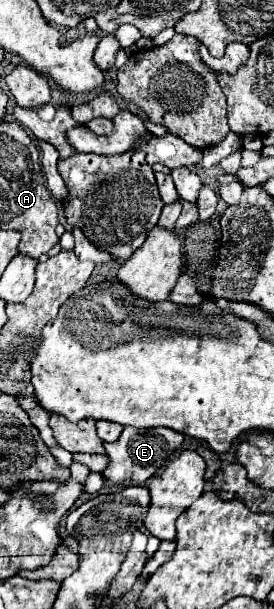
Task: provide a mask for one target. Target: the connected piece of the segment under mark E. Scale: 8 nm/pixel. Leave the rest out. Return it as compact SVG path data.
M124 427L120 439L116 443L104 443L106 455L110 457L110 465L104 471L104 477L112 483L130 483L130 485L142 485L146 483L182 445L184 435L178 431L168 431L166 427L140 431L134 427Z

